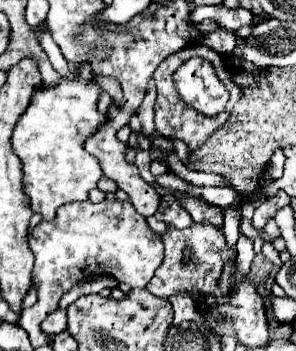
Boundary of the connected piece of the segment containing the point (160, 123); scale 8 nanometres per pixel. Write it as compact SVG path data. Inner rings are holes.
M191 45L191 47L185 47L185 49L181 49L181 51L169 55L169 57L157 67L157 71L155 71L155 75L153 75L153 81L155 81L155 87L157 87L157 101L155 101L155 127L157 127L157 133L159 133L159 135L177 137L177 139L181 139L183 143L187 143L189 149L197 149L197 147L201 147L201 145L211 137L211 133L213 133L215 129L219 129L219 127L225 123L225 119L229 117L229 111L233 109L235 101L241 99L241 87L237 87L237 85L233 83L233 79L231 79L233 75L231 75L231 71L227 69L225 61L227 61L227 57L225 57L223 53L219 53L219 51L215 51L215 49L207 47L207 45ZM191 57L203 57L203 59L213 61L213 63L215 63L215 71L217 71L217 75L219 75L221 79L225 79L225 83L227 83L227 87L229 87L231 99L229 99L225 111L219 113L219 115L215 115L215 117L201 115L201 113L197 113L195 109L187 107L185 101L179 97L175 85L173 85L173 74L182 63L185 63L185 61Z

